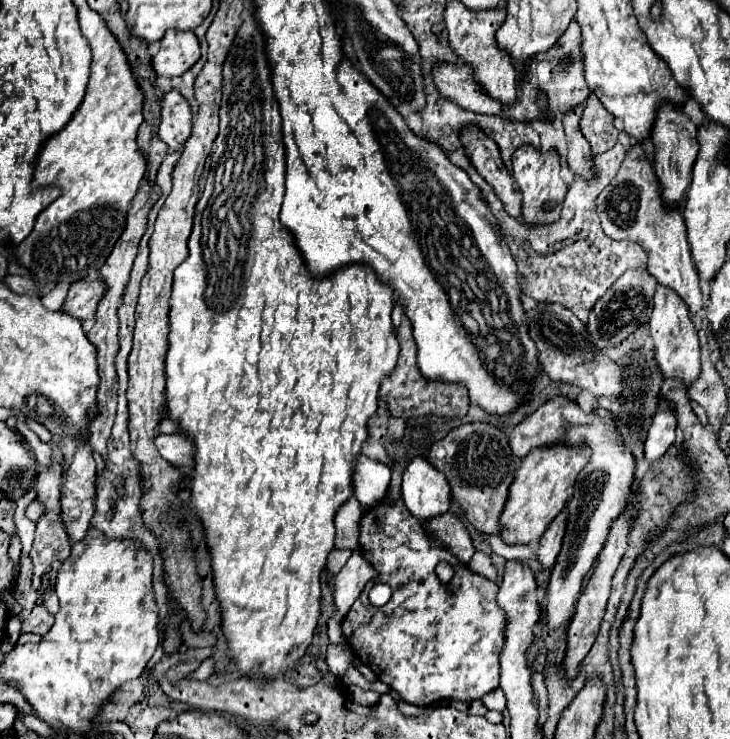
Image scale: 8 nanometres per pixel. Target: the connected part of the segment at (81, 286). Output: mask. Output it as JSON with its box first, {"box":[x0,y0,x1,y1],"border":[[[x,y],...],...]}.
{"box":[62,280,106,320],"border":[[[80,280],[80,282],[70,286],[62,310],[78,320],[94,318],[96,306],[98,306],[104,290],[106,290],[106,286],[100,280],[94,280],[94,282]]]}

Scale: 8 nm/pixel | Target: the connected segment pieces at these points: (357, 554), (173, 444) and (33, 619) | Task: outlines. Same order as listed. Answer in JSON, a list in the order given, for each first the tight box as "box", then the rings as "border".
[{"box":[334,550,374,616],"border":[[[354,550],[344,568],[336,574],[334,578],[334,598],[336,598],[336,608],[340,616],[346,616],[354,600],[360,596],[364,590],[366,582],[374,576],[374,570],[370,568],[370,562],[366,562],[366,556],[362,550]]]},{"box":[156,434,194,466],"border":[[[160,434],[156,442],[158,452],[174,466],[192,466],[194,460],[194,446],[184,434]]]},{"box":[22,606,54,634],"border":[[[34,606],[32,614],[24,620],[22,632],[34,632],[34,634],[46,634],[54,624],[54,616],[44,606]]]}]

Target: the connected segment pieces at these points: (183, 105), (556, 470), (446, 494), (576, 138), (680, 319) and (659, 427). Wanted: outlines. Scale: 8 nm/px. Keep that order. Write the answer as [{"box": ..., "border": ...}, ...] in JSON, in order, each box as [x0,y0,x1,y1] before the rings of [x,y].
[{"box":[158,90,192,150],"border":[[[170,90],[160,100],[160,128],[158,136],[166,142],[172,150],[178,150],[186,138],[190,136],[192,128],[192,114],[188,102],[176,90]]]},{"box":[500,446,590,568],"border":[[[552,446],[552,448],[530,450],[530,454],[526,454],[520,462],[516,478],[510,486],[506,506],[500,514],[500,538],[512,546],[514,544],[530,546],[538,542],[538,552],[536,552],[538,562],[544,568],[550,568],[556,560],[556,554],[560,552],[560,544],[566,528],[566,510],[562,508],[572,496],[576,476],[586,466],[588,458],[590,458],[590,448],[570,450],[570,446],[556,446],[556,448]]]},{"box":[402,456,450,520],"border":[[[414,456],[402,476],[402,500],[420,520],[438,516],[450,506],[450,486],[424,456]]]},{"box":[562,106,592,178],"border":[[[574,106],[570,114],[562,116],[566,140],[568,140],[568,168],[582,178],[592,178],[592,150],[588,140],[580,132],[580,118],[584,106]]]},{"box":[650,284,700,386],"border":[[[658,284],[654,292],[654,310],[650,316],[650,336],[654,338],[656,362],[660,364],[666,376],[678,376],[684,386],[688,386],[700,374],[700,344],[694,330],[694,324],[688,318],[688,306],[670,290],[668,286]]]},{"box":[644,412,676,464],"border":[[[656,412],[648,428],[648,438],[644,442],[644,458],[654,464],[662,458],[676,440],[676,416],[674,412]]]}]

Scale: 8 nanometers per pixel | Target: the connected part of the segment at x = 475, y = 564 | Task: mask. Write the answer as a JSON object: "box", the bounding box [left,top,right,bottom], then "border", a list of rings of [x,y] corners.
{"box":[466,552,496,576],"border":[[[476,552],[472,556],[472,560],[466,564],[474,574],[482,574],[482,576],[496,576],[496,570],[490,562],[490,556],[484,552]]]}

